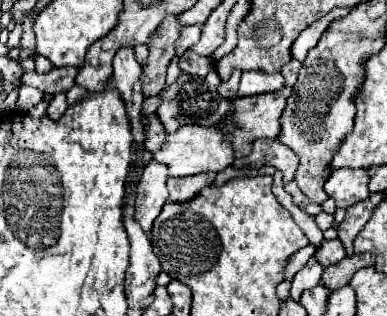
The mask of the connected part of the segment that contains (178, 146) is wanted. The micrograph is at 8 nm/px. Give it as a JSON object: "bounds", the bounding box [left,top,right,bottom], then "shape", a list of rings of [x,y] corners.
{"bounds":[154,125,234,177],"shape":[[[184,125],[178,131],[166,135],[166,141],[162,143],[160,151],[154,153],[154,161],[164,163],[168,167],[170,177],[186,177],[186,175],[198,175],[206,171],[218,173],[234,163],[234,153],[232,147],[228,145],[228,137],[224,137],[220,129]]]}

